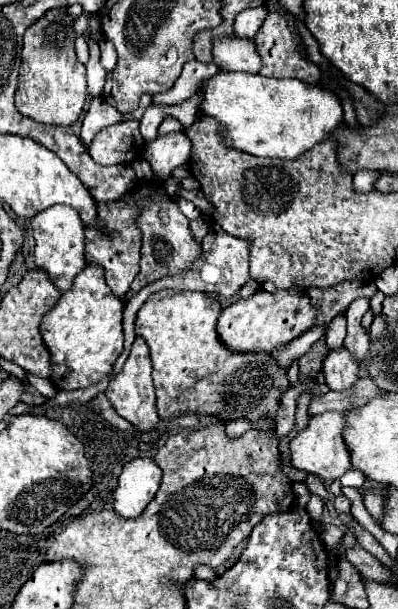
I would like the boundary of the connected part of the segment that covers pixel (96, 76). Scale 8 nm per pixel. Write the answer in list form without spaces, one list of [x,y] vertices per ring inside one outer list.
[[[88,41],[88,47],[90,47],[90,61],[86,63],[86,69],[88,69],[88,93],[90,93],[90,97],[96,99],[96,97],[102,95],[106,71],[100,65],[100,51],[98,51],[96,41]]]

